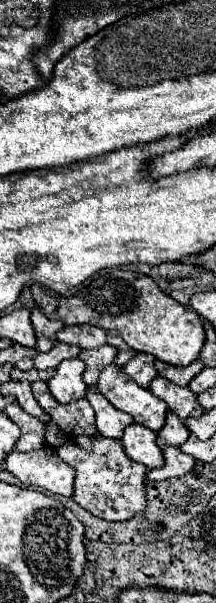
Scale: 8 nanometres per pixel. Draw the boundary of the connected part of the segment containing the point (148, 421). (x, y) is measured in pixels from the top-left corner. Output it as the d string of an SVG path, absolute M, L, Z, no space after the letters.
M108 365L100 373L100 381L96 387L116 409L132 415L136 423L152 431L164 427L164 417L168 411L166 403L152 395L148 389L138 387L132 379L128 379L122 367Z

